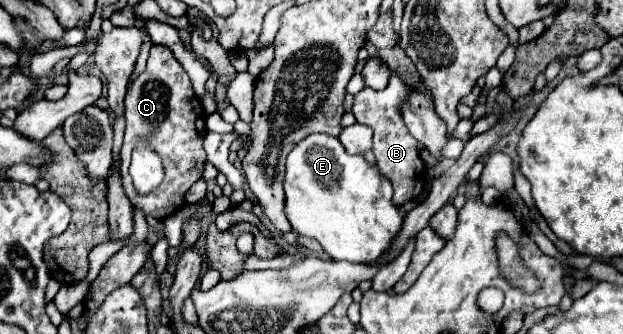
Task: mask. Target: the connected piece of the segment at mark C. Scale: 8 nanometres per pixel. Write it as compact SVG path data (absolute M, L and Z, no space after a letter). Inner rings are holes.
M154 44L150 48L146 70L130 84L126 92L124 108L126 108L126 134L124 134L122 164L120 164L124 192L128 200L134 206L138 206L144 214L152 214L154 218L164 220L186 204L184 194L196 180L202 178L202 170L206 162L206 152L202 148L202 140L206 136L206 126L204 126L206 114L204 114L202 102L194 94L188 74L180 66L180 62L172 56L172 52L166 46ZM140 138L148 140L150 148L162 158L162 166L164 166L162 184L146 196L134 190L132 178L128 174L132 148Z

